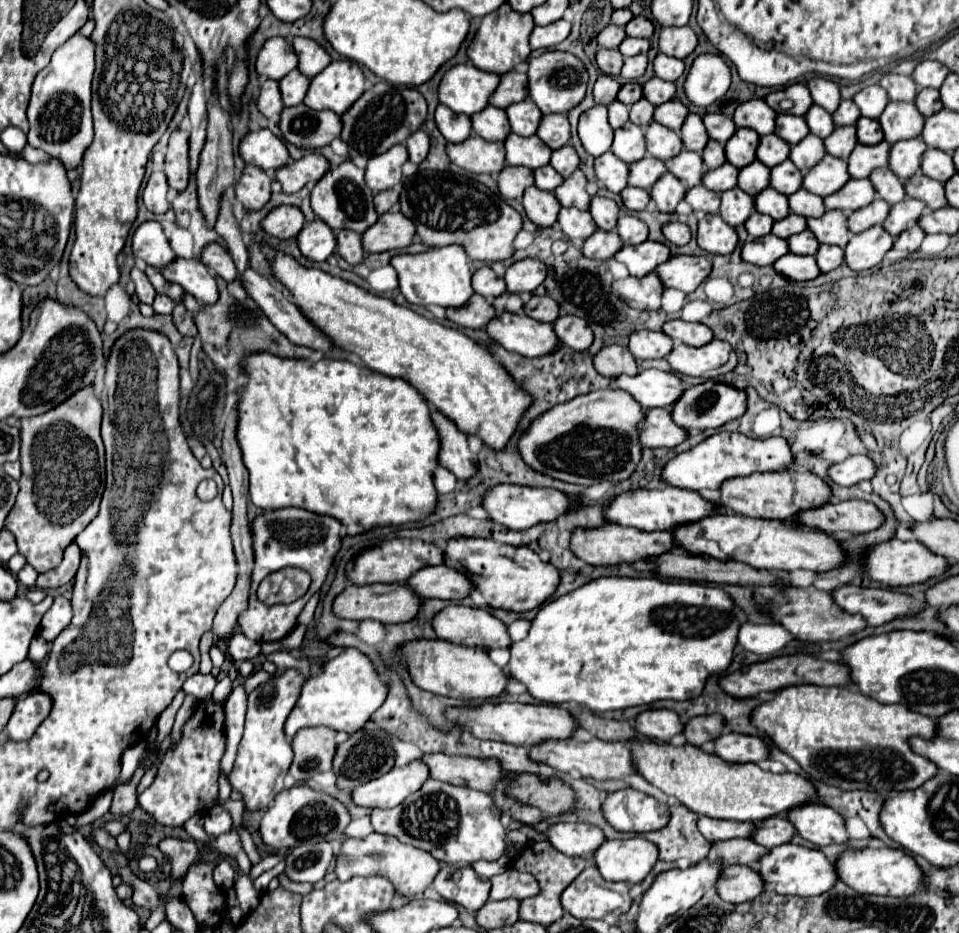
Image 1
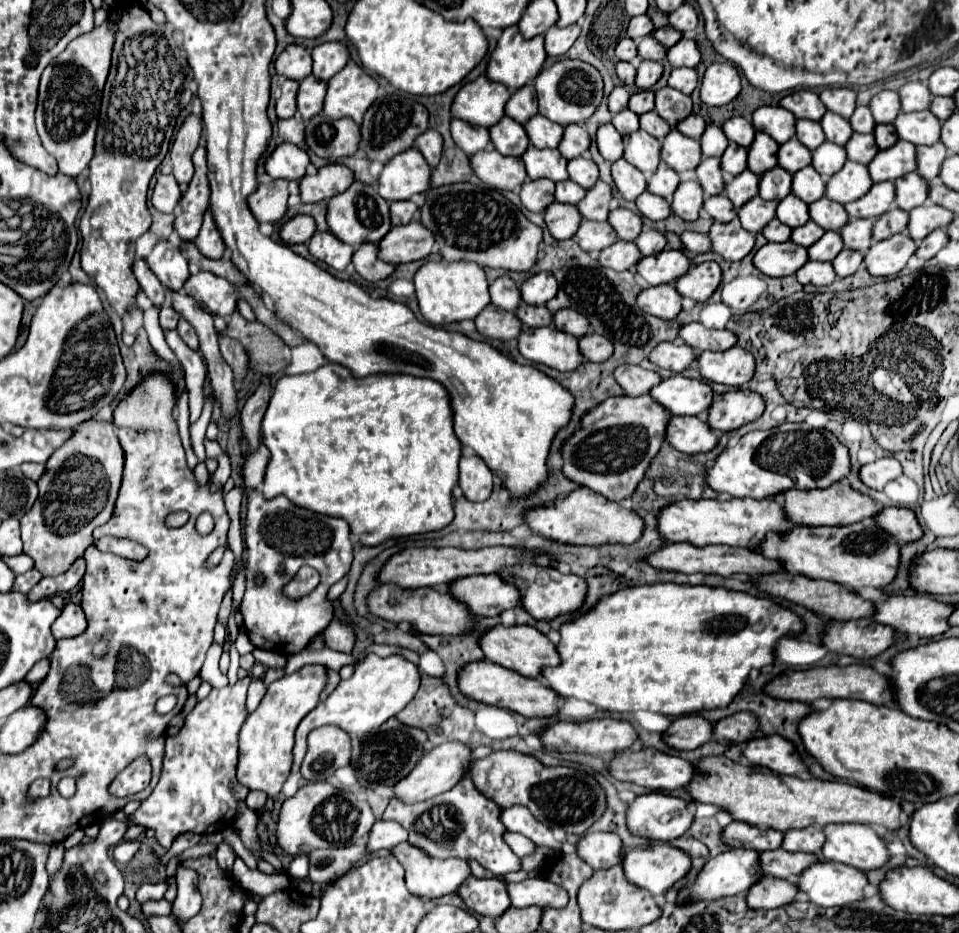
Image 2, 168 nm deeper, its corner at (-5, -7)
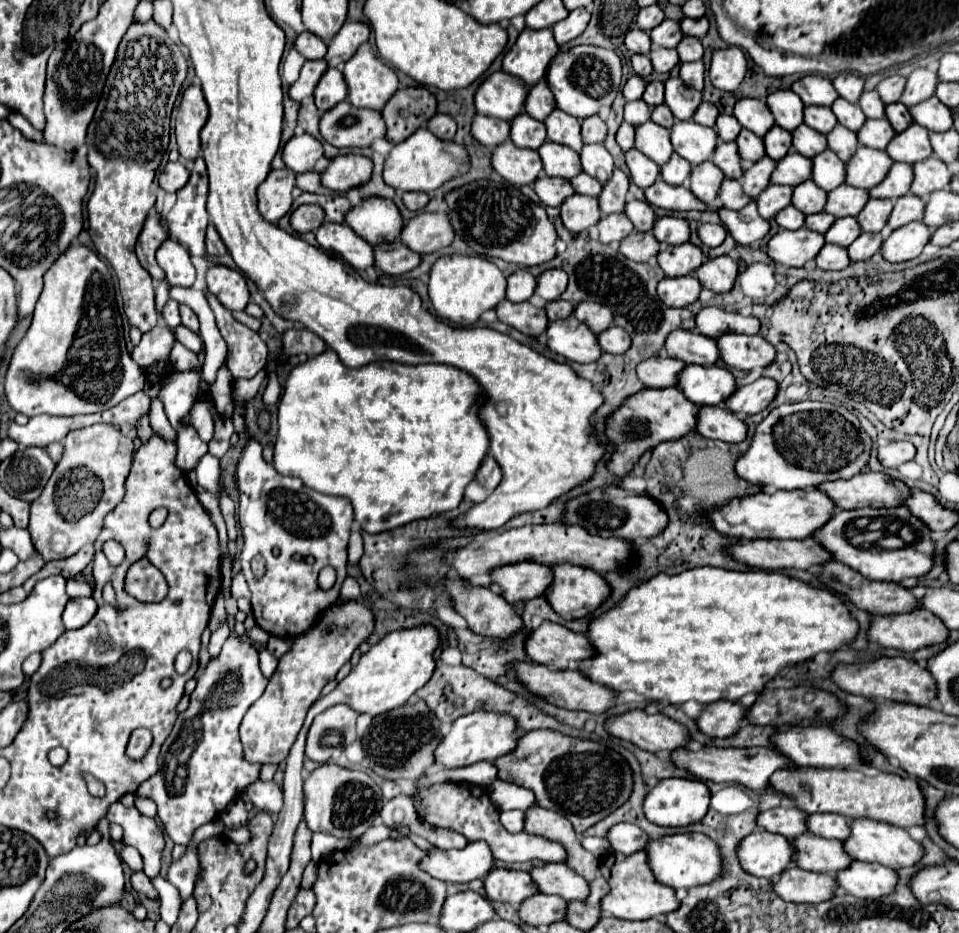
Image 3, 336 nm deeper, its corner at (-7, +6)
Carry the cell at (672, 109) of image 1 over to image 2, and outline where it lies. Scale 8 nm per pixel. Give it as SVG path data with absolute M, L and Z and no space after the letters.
M689 114L687 118L683 118L681 122L677 122L675 130L679 130L681 134L689 136L689 138L699 138L705 130L705 120L699 116L699 114Z

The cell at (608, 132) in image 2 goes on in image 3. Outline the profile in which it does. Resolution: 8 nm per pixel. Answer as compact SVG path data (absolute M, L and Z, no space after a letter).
M621 125L617 131L617 143L623 151L629 151L633 147L633 137L635 137L635 127L633 125Z

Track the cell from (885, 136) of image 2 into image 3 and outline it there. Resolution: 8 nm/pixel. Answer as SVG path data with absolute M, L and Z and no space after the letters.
M901 103L887 105L887 117L889 117L889 121L897 133L905 131L913 123L913 117L909 117L909 109Z

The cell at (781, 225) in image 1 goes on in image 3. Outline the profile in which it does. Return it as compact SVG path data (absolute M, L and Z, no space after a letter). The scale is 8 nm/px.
M815 213L815 215L809 215L805 219L805 227L819 231L819 233L825 233L833 225L833 221L835 221L835 217L829 213Z

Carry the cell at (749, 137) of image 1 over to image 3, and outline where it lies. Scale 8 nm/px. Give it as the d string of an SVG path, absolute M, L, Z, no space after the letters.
M777 125L765 135L763 141L765 141L767 155L771 159L775 159L775 161L783 159L789 153L789 149L791 149L791 133L781 129L781 127L777 127Z

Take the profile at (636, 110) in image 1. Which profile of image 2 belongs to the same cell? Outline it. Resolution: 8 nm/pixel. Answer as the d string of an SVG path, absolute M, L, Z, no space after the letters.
M655 110L641 114L639 122L641 122L641 128L645 132L649 132L651 136L655 136L657 140L663 140L667 136L667 132L671 130L671 126L667 126L667 122L663 122L663 118L659 118L659 114L655 114Z

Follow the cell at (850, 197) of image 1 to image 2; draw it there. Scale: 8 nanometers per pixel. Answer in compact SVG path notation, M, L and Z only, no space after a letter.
M877 182L877 184L871 186L871 190L863 198L845 204L845 210L847 210L849 218L875 220L875 218L879 218L883 212L887 212L891 208L893 200L895 200L893 182Z

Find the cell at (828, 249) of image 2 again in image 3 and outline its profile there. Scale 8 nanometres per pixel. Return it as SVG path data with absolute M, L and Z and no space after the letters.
M843 217L843 219L837 219L831 225L831 229L825 233L825 241L841 245L841 247L847 247L859 235L861 235L861 227L857 225L857 219L855 217Z

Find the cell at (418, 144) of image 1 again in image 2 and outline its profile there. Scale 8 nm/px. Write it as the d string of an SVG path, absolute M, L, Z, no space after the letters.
M427 130L425 134L421 134L417 140L415 140L415 148L423 154L423 158L427 160L427 164L431 168L435 168L439 164L439 158L441 158L441 148L443 148L443 138L439 132L435 130Z

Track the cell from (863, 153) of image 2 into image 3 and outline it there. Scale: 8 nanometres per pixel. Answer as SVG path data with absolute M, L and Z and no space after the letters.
M867 119L865 125L857 131L859 143L875 149L885 149L893 139L893 135L895 135L895 129L889 125L887 119L879 119L879 121Z

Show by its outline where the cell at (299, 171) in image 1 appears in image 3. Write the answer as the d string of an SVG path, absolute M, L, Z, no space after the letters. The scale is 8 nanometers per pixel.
M339 155L331 161L327 171L323 173L321 183L337 193L345 193L353 187L361 187L371 179L373 161L363 155Z

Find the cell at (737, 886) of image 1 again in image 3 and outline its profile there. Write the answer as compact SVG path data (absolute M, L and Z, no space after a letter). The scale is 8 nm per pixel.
M791 867L779 875L773 889L785 901L793 903L821 903L835 895L837 879L829 873L813 873L801 867Z

